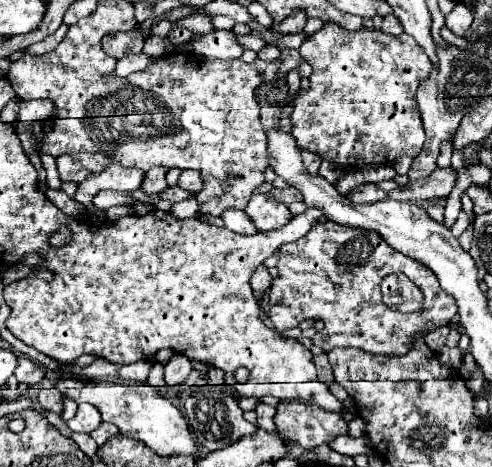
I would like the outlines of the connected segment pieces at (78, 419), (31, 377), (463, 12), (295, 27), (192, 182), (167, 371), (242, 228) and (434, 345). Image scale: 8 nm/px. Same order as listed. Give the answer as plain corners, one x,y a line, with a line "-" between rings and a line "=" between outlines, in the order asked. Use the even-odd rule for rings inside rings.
78,404
78,412
68,422
68,426
70,426
72,432
86,432
86,434
90,434
94,428
98,428
100,422
102,422
100,412
94,406
90,406
90,404
=
18,358
18,366
14,370
14,376
20,384
38,386
44,380
44,370
28,358
=
458,2
456,8
446,16
446,26
460,38
464,36
464,30
470,28
470,24
472,24
472,12
462,2
=
292,12
284,22
274,24
272,30
274,32
282,32
282,34
298,34
298,32
302,32
306,20
308,20
306,12
=
182,170
180,178
178,178
178,186
192,194
198,194
202,190
202,178
196,170
=
174,354
170,358
170,362
164,366
164,382
166,384
182,384
186,380
186,376
190,374
192,370
192,364
186,356
182,354
=
228,208
226,212
222,212
220,218
224,220
224,228
228,228
228,230
232,230
236,234
256,234
254,224
250,224
252,220
246,216
244,210
=
448,325
436,328
436,330
430,332
425,337
425,342
427,346
433,352
439,352
444,345
446,338
450,332
450,327

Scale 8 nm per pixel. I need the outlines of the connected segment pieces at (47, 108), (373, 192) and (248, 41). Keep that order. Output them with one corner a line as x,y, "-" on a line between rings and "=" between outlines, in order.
34,100
34,102
20,102
20,120
24,122
36,122
36,120
46,120
52,116
54,104
46,100
=
360,184
350,194
346,194
346,198
350,202
354,202
354,204
372,204
372,202
384,200
386,192
380,190
376,184
=
248,34
248,36
238,36
238,42
248,48
248,50
254,50
254,52
260,52
264,46
268,46
268,42
260,36
254,36
254,34

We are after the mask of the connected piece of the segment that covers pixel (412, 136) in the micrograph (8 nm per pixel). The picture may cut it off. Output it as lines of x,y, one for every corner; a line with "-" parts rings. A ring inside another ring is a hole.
328,22
302,44
302,58
308,60
314,72
310,76
310,88
300,90
298,98
292,102
292,134
298,140
298,148
316,152
324,160
350,168
362,164
388,164
398,156
418,156
426,134
418,116
416,88
420,80
430,74
432,64
414,38
408,34
388,36
380,30
346,32

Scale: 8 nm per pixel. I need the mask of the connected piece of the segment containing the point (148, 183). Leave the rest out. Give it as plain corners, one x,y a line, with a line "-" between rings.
150,168
150,170
144,174
146,180
142,180
142,188
140,188
140,190
142,190
144,194
148,194
148,196
166,190
166,188
168,188
166,178
164,178
166,172
168,172
166,168

